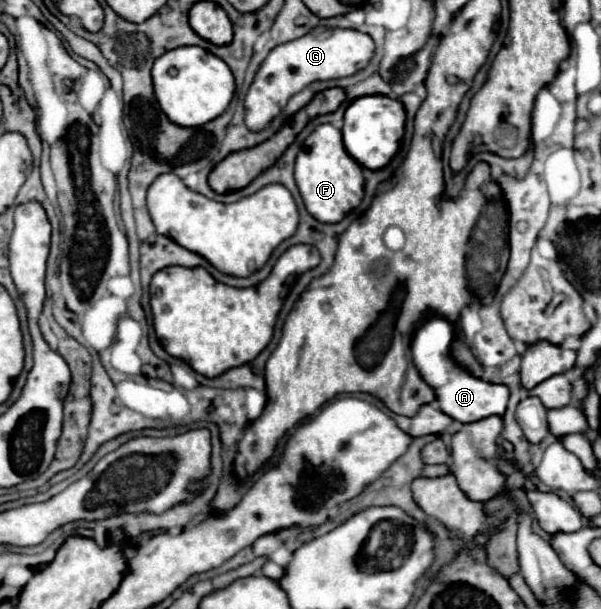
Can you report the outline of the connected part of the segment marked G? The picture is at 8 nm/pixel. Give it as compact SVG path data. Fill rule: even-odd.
M317 26L303 38L295 38L285 42L283 46L275 46L269 56L261 62L253 84L245 96L245 126L253 132L263 130L287 104L287 100L301 92L315 80L331 80L351 76L363 70L371 56L375 44L371 36L359 30L345 30L345 28L323 28Z

